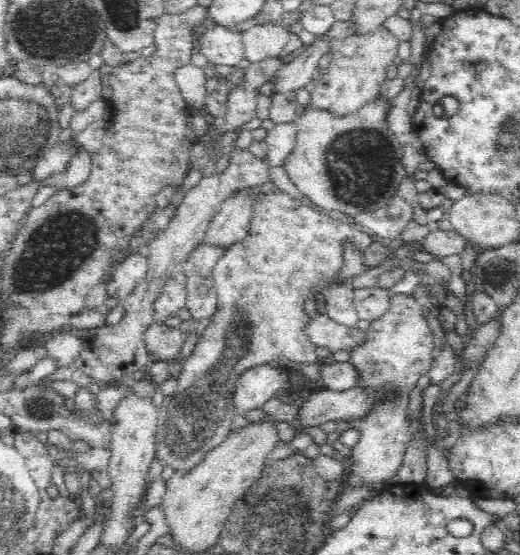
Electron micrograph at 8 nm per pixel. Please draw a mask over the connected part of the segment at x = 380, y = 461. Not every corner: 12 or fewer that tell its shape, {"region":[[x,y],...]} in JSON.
{"region":[[391,294],[349,362],[371,409],[355,424],[345,487],[390,484],[432,368],[423,306]]}

